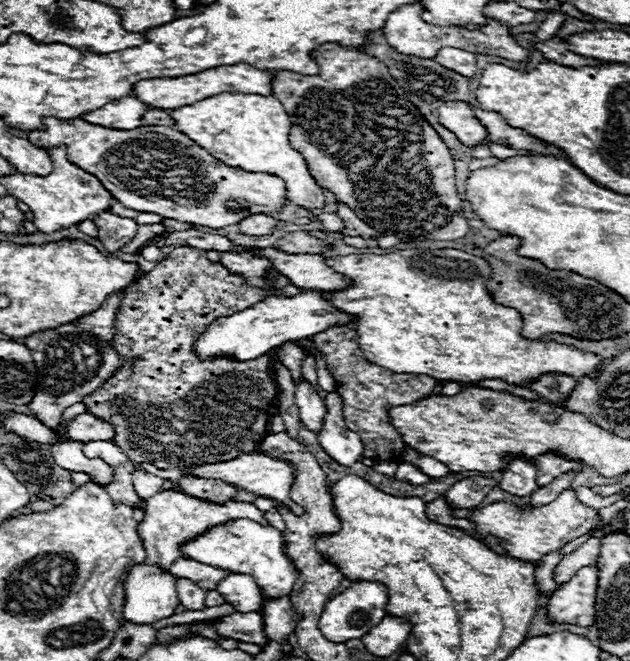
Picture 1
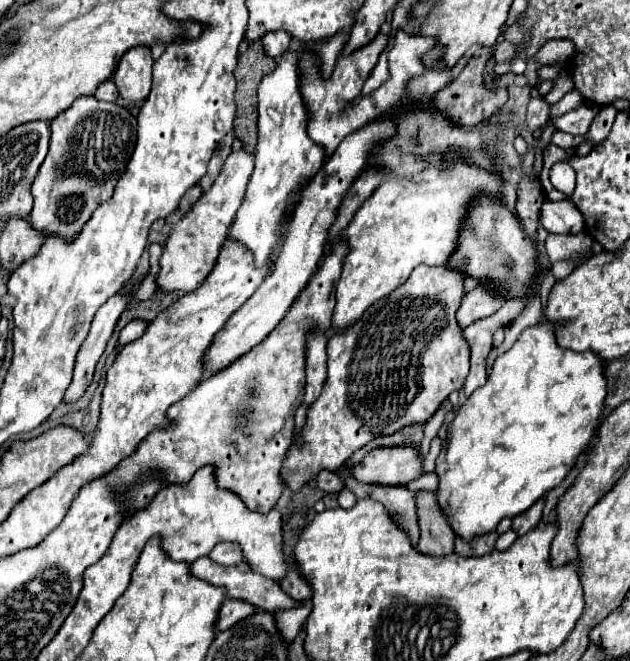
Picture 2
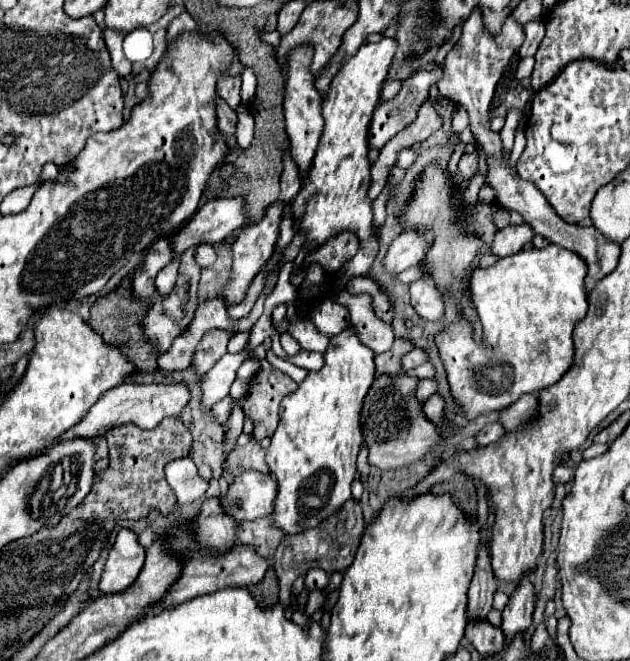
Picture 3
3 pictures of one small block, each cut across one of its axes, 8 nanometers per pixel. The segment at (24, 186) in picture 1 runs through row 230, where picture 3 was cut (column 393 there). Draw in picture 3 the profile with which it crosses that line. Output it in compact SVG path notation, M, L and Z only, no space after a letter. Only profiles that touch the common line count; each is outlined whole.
M382 38L376 44L364 44L346 60L342 70L334 76L328 96L322 100L322 116L326 120L320 146L314 156L314 164L308 172L306 186L292 200L294 220L302 220L300 230L306 232L306 240L314 240L318 246L330 236L342 230L352 230L364 254L359 250L334 278L334 287L345 288L354 277L364 275L378 254L378 232L374 228L372 202L366 198L370 186L370 162L368 162L368 124L380 98L380 88L386 80L392 56L396 52L394 38Z

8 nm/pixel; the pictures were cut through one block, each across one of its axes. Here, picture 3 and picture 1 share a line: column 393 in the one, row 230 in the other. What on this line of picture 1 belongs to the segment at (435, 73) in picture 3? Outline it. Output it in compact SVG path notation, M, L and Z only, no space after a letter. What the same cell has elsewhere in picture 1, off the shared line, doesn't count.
M110 212L96 216L94 224L100 232L98 240L104 244L108 252L118 252L136 236L136 230L138 230L138 224L132 218L120 218Z

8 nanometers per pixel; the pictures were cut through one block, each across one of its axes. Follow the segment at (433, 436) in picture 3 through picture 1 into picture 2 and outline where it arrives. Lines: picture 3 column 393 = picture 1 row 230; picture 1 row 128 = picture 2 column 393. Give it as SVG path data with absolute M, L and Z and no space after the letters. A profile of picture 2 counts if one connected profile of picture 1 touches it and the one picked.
M418 266L412 276L400 286L396 288L394 292L390 292L386 298L382 298L380 302L372 304L360 318L360 322L356 322L352 328L344 330L344 332L334 332L328 340L328 378L326 378L326 384L324 384L324 390L320 394L320 398L312 404L312 408L308 410L306 414L306 424L302 426L302 432L300 432L300 438L302 438L302 448L300 448L300 454L286 454L284 458L284 466L280 470L280 476L284 480L284 484L292 490L292 492L298 492L302 490L302 486L306 486L310 480L314 480L318 476L320 470L340 470L340 466L344 466L350 456L360 450L364 444L368 444L370 440L374 440L376 436L388 436L388 434L394 434L398 430L402 430L404 426L412 426L412 424L424 424L428 422L436 410L440 408L440 404L454 392L454 390L460 390L466 376L468 376L468 368L470 368L470 354L468 354L468 344L464 342L462 338L462 330L456 322L456 306L460 306L460 298L464 296L464 274L460 272L454 272L454 270L448 270L446 266L436 266L436 268L430 268L430 266Z

